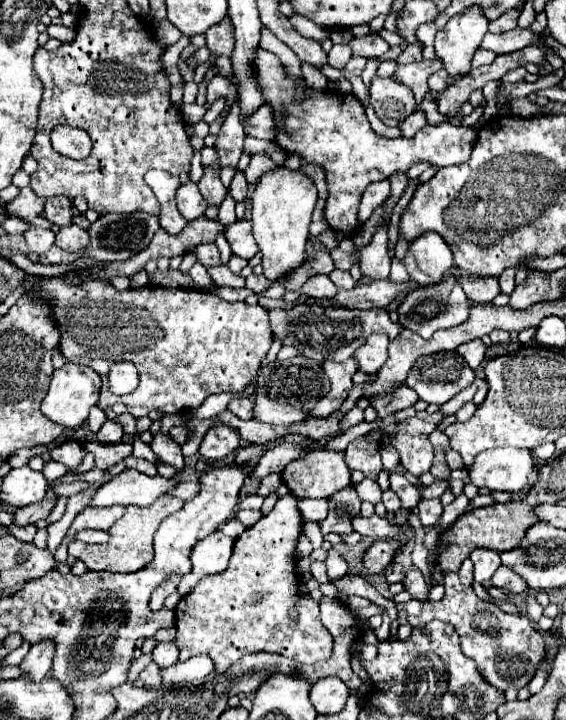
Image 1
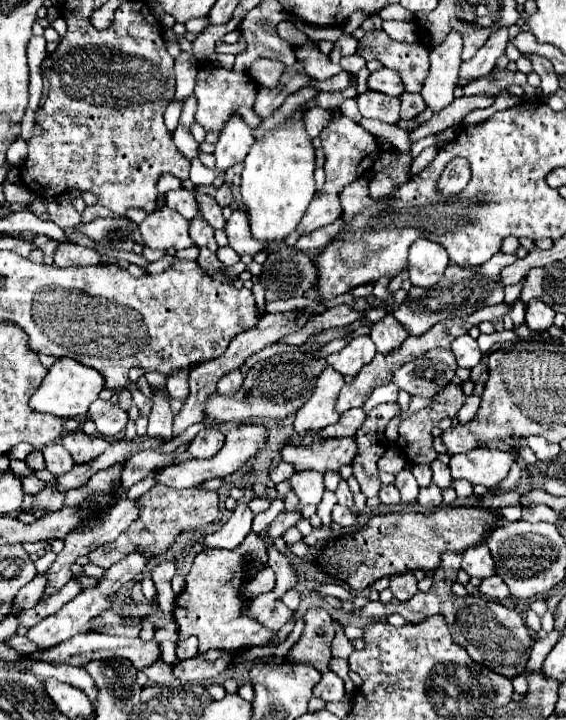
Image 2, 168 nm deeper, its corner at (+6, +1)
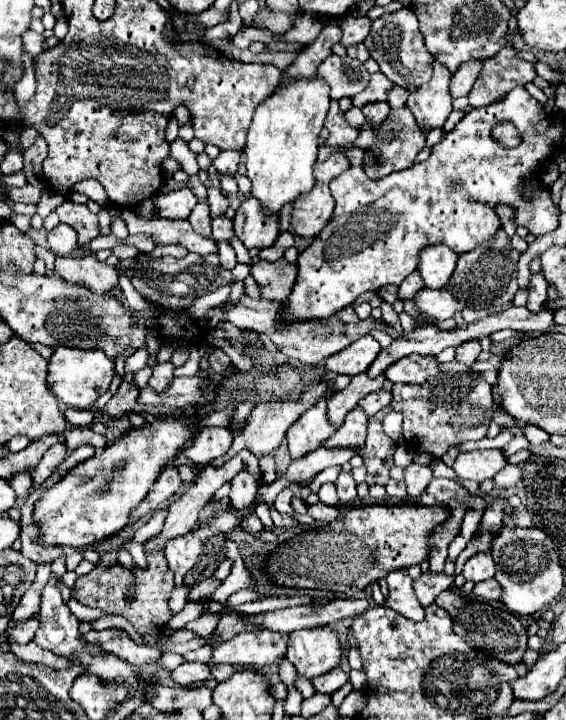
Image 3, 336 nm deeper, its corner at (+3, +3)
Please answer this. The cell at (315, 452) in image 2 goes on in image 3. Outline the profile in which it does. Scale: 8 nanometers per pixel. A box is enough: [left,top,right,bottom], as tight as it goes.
[320,407,368,449]

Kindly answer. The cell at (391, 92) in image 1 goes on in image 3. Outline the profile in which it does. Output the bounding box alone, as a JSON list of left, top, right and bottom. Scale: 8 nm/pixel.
[362,101,390,121]

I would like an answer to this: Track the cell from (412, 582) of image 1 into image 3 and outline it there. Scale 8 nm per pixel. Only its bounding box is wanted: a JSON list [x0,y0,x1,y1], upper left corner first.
[386,571,424,621]

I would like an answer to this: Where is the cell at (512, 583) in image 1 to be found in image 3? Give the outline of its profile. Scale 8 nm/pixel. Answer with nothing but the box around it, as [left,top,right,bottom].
[474,579,502,601]

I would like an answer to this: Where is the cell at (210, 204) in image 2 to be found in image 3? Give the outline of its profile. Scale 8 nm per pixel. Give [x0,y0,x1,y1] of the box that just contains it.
[212,215,234,241]

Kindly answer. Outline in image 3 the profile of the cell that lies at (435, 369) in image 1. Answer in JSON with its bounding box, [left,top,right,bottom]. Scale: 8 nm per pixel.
[386,355,440,383]

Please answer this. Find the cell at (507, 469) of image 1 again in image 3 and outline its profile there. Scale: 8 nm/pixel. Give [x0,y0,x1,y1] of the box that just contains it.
[452,449,508,483]

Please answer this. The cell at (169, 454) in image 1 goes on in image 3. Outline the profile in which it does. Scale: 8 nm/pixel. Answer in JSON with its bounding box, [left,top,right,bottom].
[148,363,174,393]

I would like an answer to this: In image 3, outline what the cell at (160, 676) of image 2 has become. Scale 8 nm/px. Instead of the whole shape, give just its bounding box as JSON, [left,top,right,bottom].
[172,663,212,687]

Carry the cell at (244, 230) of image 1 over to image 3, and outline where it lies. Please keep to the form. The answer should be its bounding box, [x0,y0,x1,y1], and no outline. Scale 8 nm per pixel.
[234,197,280,249]

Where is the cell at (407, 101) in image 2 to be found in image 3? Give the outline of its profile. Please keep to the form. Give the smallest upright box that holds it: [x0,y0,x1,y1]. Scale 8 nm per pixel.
[388,87,410,109]

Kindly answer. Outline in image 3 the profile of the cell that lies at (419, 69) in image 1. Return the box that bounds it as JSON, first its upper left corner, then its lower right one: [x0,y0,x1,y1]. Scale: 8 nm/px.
[352,73,394,107]

